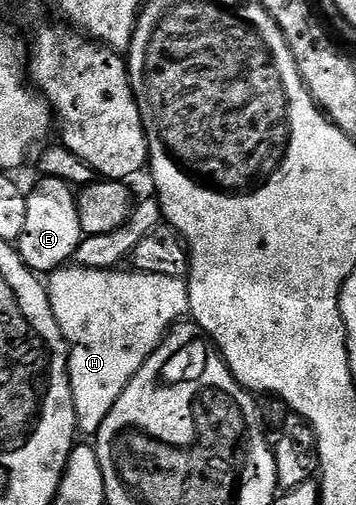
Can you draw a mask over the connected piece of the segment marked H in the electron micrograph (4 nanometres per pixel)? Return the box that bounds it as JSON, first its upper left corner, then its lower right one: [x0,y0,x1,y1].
[47,263,189,435]

